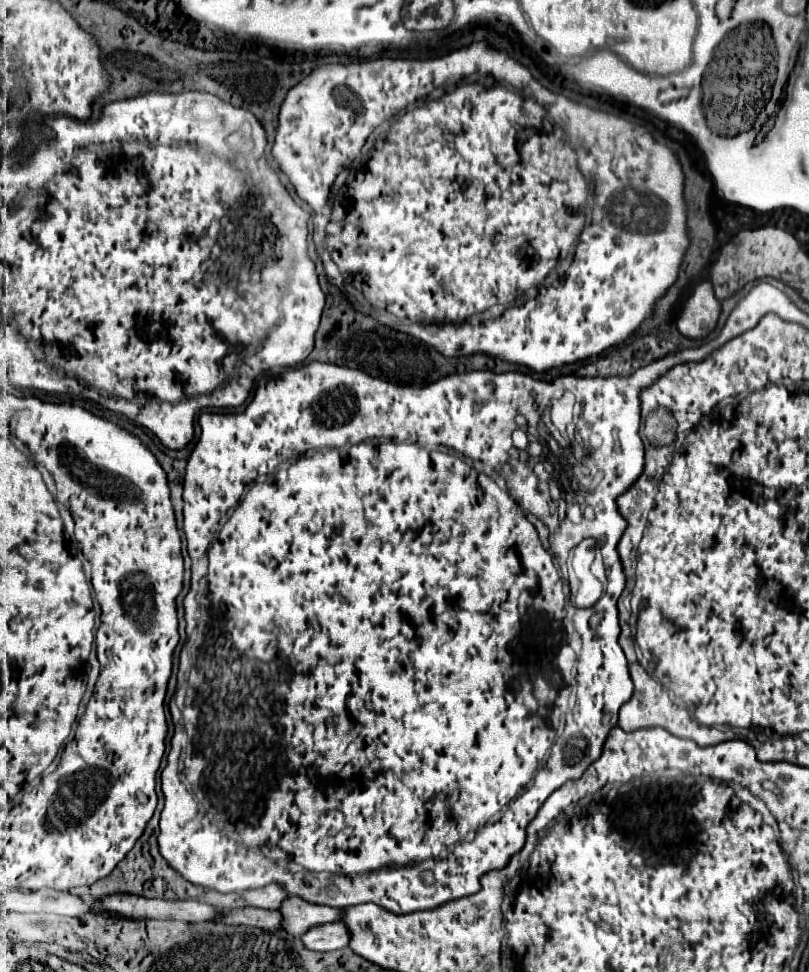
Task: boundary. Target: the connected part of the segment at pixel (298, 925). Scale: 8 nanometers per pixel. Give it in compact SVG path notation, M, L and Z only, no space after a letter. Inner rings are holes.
M300 897L284 899L280 905L280 915L282 915L282 929L294 937L300 937L314 925L340 919L338 909L324 907L324 905L312 905L308 901L302 901Z

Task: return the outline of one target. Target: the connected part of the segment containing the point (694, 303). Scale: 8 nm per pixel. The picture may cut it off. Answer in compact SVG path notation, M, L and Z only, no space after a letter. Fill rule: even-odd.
M702 281L694 287L690 299L684 303L684 309L676 321L678 331L688 339L708 337L720 317L720 301L714 297L710 281Z

